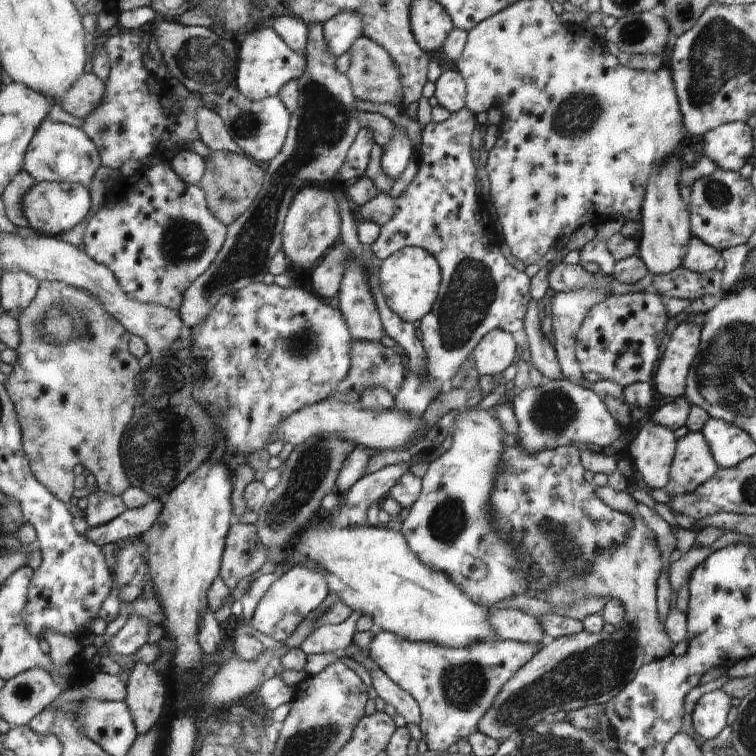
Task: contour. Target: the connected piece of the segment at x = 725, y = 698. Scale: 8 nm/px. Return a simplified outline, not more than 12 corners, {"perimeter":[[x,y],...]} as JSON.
{"perimeter":[[703,694],[692,726],[700,740],[716,738],[728,724],[730,696]]}

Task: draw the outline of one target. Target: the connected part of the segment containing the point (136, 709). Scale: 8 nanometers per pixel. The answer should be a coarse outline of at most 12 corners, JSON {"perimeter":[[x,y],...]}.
{"perimeter":[[152,665],[129,672],[125,701],[136,734],[160,720],[166,686]]}

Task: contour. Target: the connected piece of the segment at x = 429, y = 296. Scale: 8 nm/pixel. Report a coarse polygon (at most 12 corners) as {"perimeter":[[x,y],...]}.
{"perimeter":[[404,247],[380,262],[384,302],[404,322],[422,320],[442,275],[436,258]]}

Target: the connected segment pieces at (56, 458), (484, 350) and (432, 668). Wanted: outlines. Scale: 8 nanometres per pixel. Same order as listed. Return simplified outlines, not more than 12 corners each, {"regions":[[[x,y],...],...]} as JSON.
{"regions":[[[42,280],[8,387],[31,467],[70,505],[78,464],[130,482],[132,334]],[[491,330],[472,352],[480,375],[519,359],[511,333]],[[379,631],[369,656],[418,703],[428,749],[476,732],[543,644],[446,648]]]}

